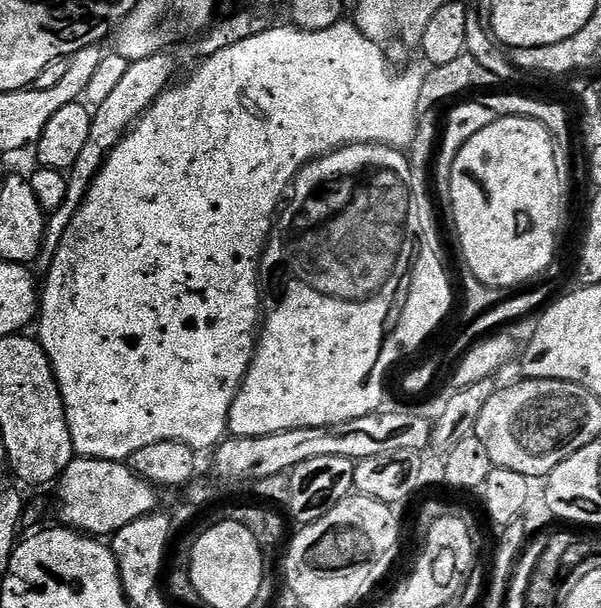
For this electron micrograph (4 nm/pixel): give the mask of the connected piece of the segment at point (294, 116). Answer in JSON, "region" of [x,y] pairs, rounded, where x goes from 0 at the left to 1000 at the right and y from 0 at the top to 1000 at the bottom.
{"region":[[[567,35],[554,44],[537,44],[534,51],[501,51],[491,41],[479,44],[448,43],[444,51],[429,54],[429,61],[414,61],[398,74],[383,74],[383,81],[369,81],[369,87],[356,87],[338,99],[339,104],[308,137],[295,135],[281,141],[253,169],[253,176],[243,188],[228,199],[226,207],[208,222],[203,234],[180,255],[173,275],[160,286],[160,296],[146,313],[146,322],[140,327],[140,336],[130,344],[123,363],[116,363],[116,377],[103,390],[97,403],[97,416],[77,449],[75,462],[70,465],[70,484],[67,487],[67,510],[63,513],[63,539],[67,551],[63,561],[73,571],[77,587],[87,595],[90,620],[97,627],[97,640],[103,646],[103,660],[110,673],[110,686],[116,699],[116,719],[126,740],[126,748],[143,755],[191,755],[195,758],[211,758],[230,738],[241,732],[256,732],[261,725],[303,725],[303,732],[316,732],[328,745],[339,745],[339,740],[358,737],[379,715],[379,681],[383,666],[389,660],[393,643],[399,637],[399,628],[406,625],[406,615],[413,612],[413,602],[419,599],[419,582],[426,577],[426,559],[429,556],[429,539],[436,531],[436,480],[433,477],[433,449],[429,434],[434,419],[439,418],[439,401],[448,387],[456,378],[456,362],[469,340],[469,329],[478,322],[486,296],[493,293],[496,283],[521,262],[529,262],[536,255],[547,255],[562,242],[577,242],[581,235],[634,235],[637,242],[656,242],[661,245],[679,245],[686,235],[686,227],[692,222],[692,194],[696,184],[696,153],[705,138],[707,118],[686,110],[681,117],[672,117],[667,123],[652,123],[654,112],[649,109],[642,84],[627,66],[611,64],[599,53],[597,44],[586,35]]]}

